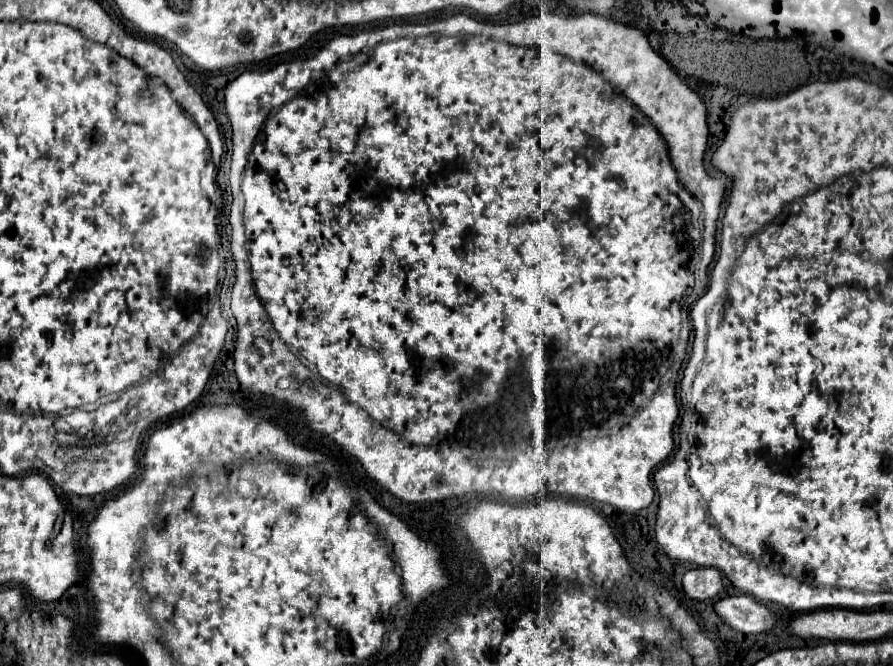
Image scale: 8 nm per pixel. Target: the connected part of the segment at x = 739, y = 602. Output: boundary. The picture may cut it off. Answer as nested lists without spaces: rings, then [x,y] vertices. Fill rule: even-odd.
[[[747,594],[723,598],[723,600],[715,602],[713,608],[727,626],[731,626],[743,634],[765,632],[765,630],[773,628],[773,622],[775,622],[773,614],[767,610],[767,606],[763,606],[761,602],[757,602],[755,598],[751,598]]]

